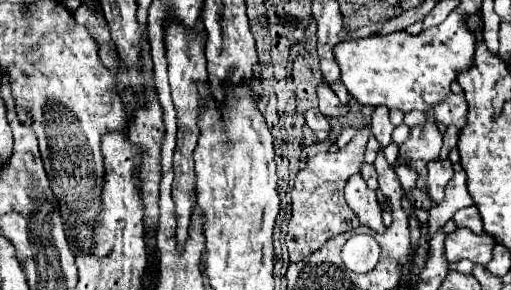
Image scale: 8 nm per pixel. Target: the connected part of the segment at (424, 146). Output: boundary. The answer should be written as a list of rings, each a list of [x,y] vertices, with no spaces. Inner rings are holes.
[[[429,110],[427,126],[411,128],[409,140],[399,148],[399,156],[405,166],[417,172],[417,188],[425,192],[425,162],[439,158],[441,132],[433,120],[433,110]]]

